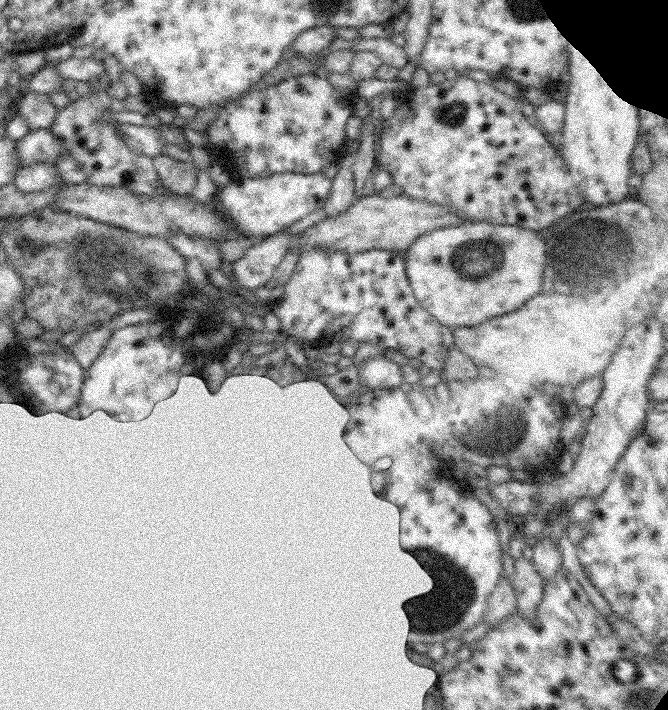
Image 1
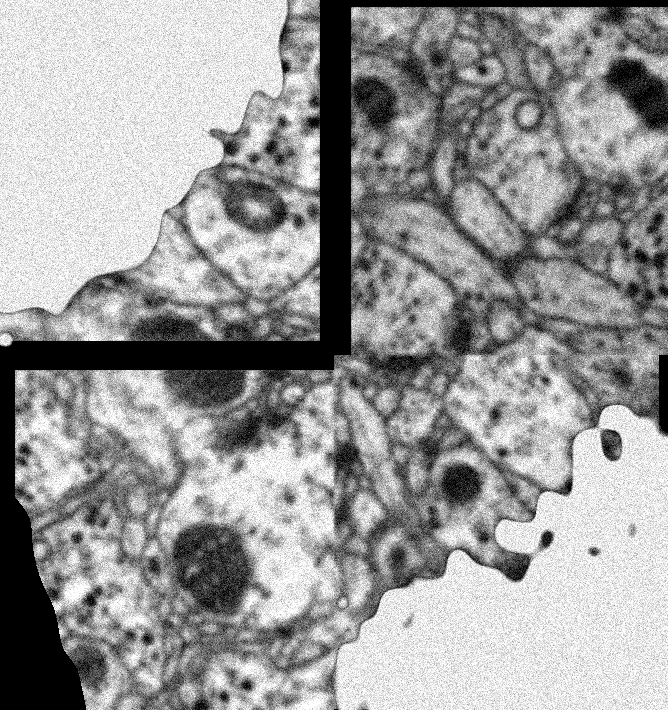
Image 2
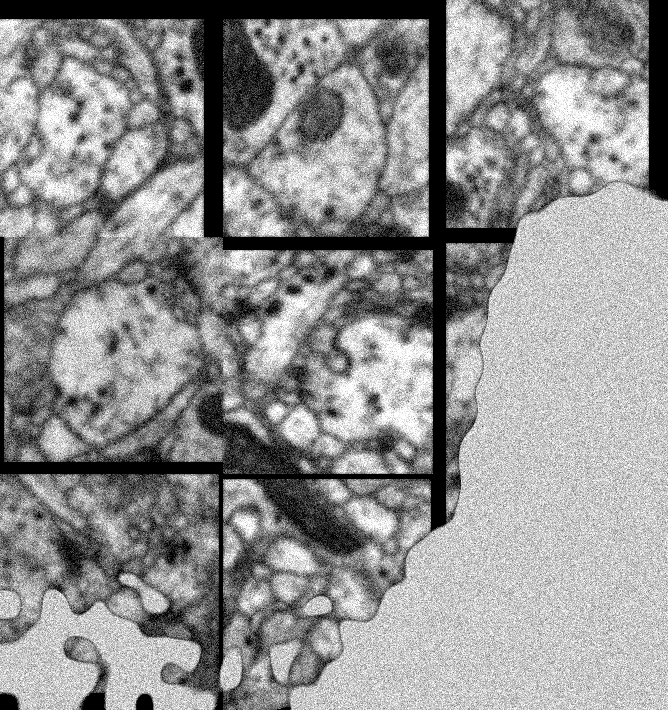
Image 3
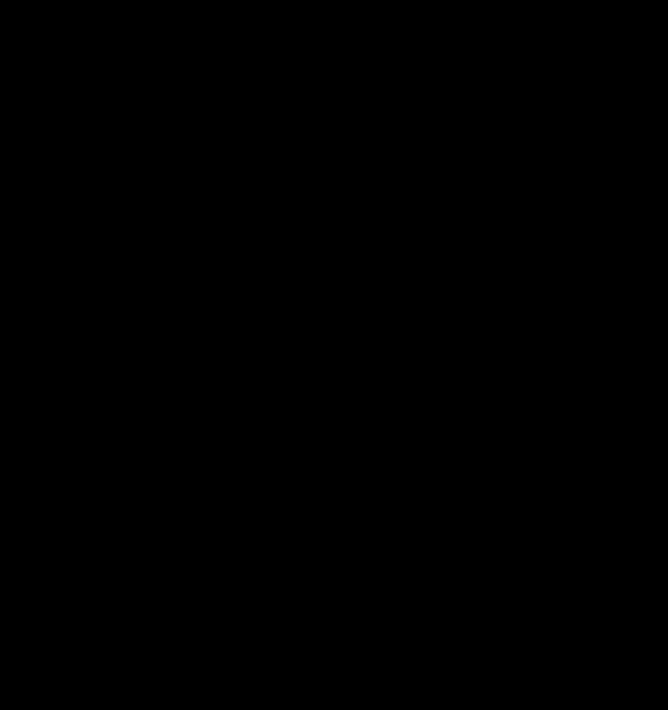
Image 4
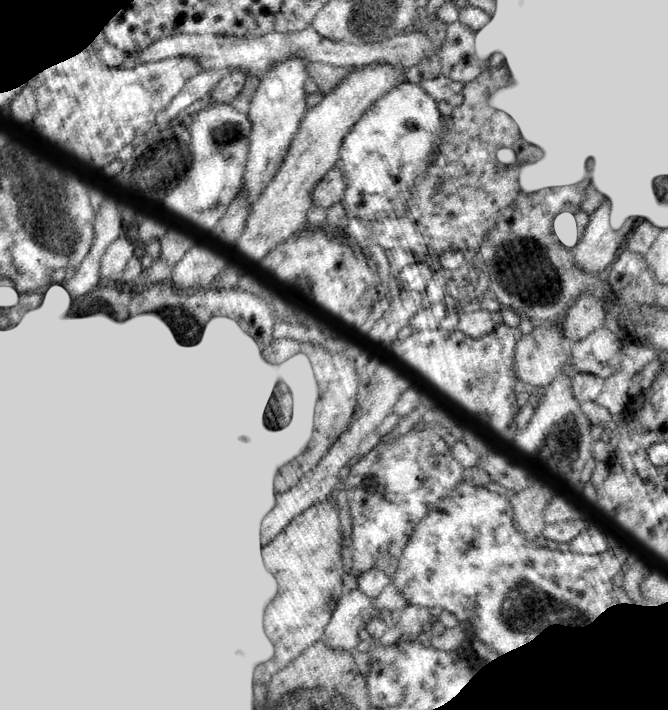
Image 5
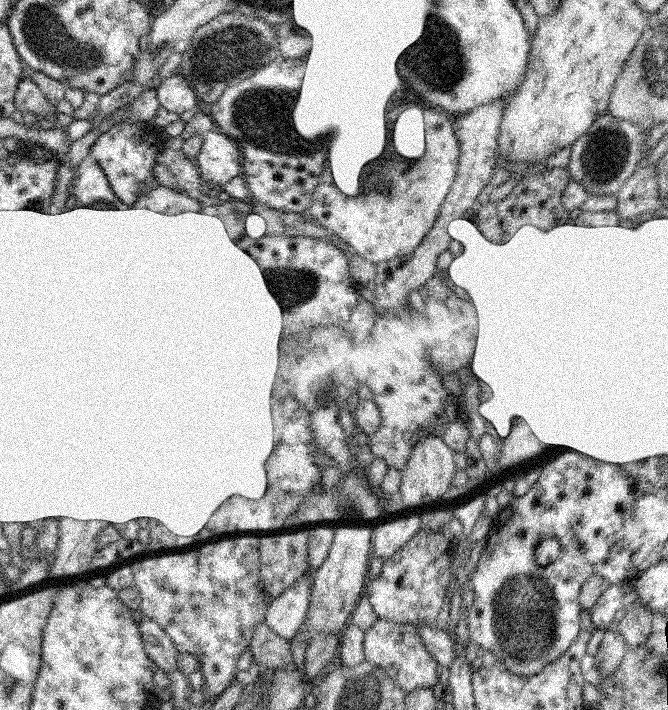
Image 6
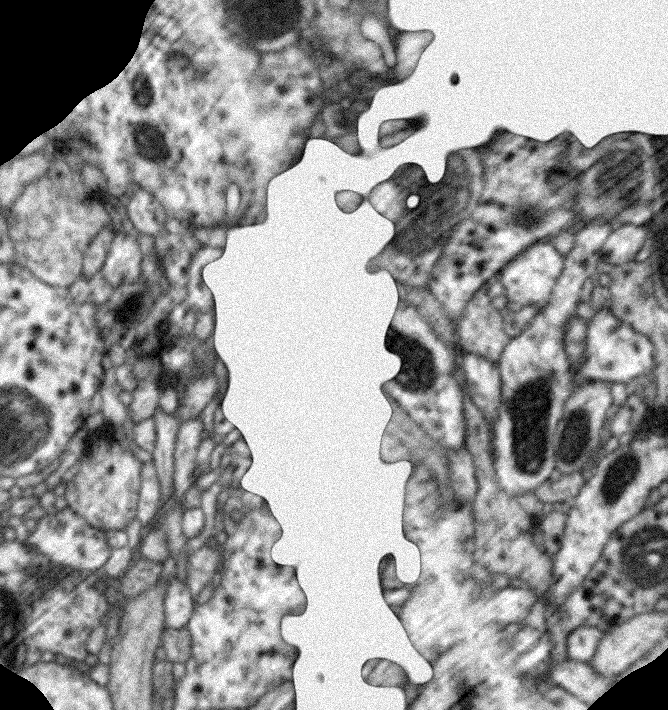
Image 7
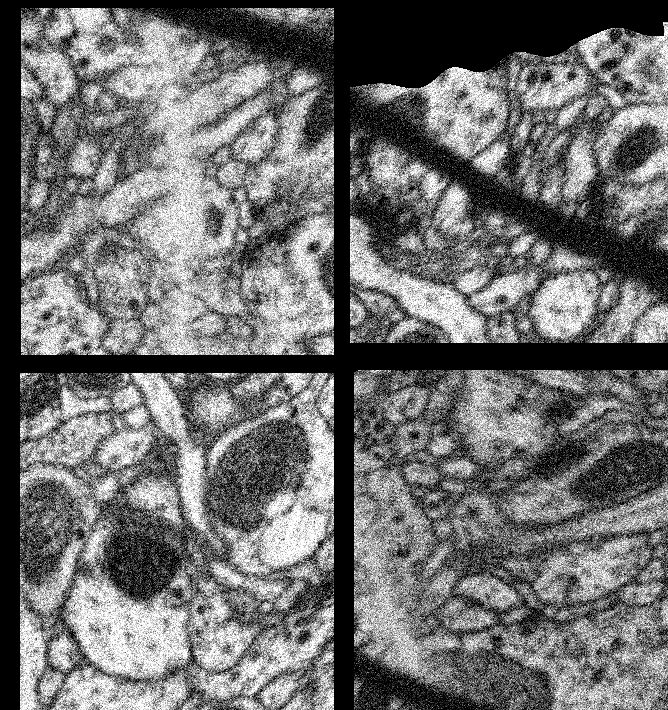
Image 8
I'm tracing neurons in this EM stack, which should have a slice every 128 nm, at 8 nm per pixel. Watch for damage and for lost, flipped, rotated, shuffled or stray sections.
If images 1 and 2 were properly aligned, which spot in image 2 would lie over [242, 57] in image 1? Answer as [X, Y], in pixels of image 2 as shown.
[587, 102]

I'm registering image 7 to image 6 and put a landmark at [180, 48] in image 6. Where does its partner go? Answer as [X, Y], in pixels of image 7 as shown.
[656, 213]

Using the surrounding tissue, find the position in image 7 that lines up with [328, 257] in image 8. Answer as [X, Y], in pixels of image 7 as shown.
[43, 413]

